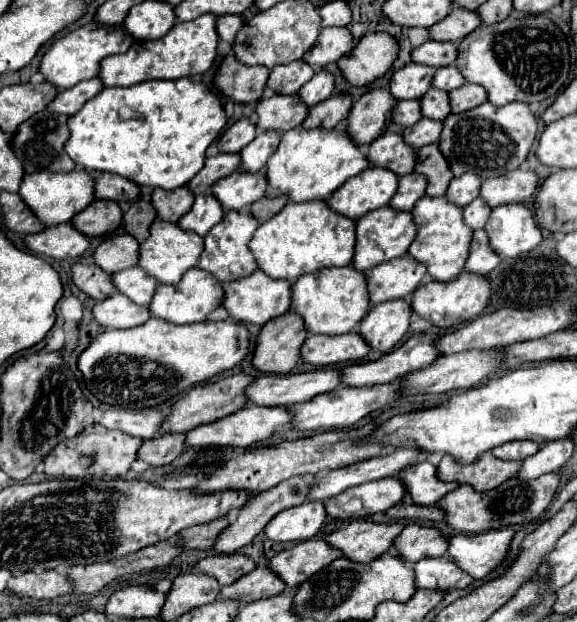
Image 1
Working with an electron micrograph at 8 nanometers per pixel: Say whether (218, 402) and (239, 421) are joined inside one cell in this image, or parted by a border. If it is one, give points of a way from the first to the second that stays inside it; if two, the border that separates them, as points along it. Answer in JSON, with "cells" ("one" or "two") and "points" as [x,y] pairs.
{"cells":"two","points":[[186,433],[191,432],[202,424],[211,424],[220,418],[224,418],[224,416],[229,416],[241,410],[249,403]]}

